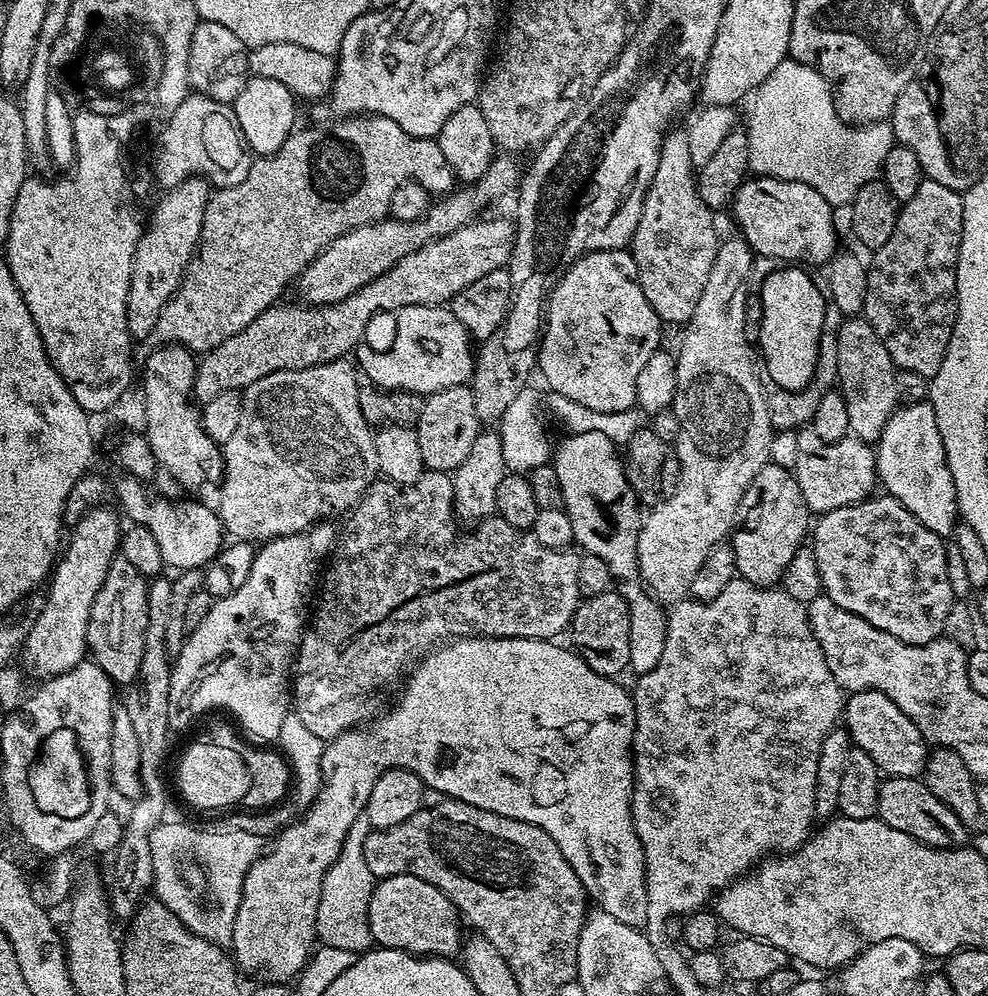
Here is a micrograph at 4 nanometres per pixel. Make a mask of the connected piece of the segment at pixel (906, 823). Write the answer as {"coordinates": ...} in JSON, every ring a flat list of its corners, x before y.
{"coordinates":[[914,776,881,779,876,816,886,822,886,826,894,826,894,830,902,830,902,834,910,834,910,838,931,848,959,848,969,843,969,829,964,827,958,814,954,814,946,802,938,802,938,798,934,798,934,794,930,794,924,785,923,779]]}

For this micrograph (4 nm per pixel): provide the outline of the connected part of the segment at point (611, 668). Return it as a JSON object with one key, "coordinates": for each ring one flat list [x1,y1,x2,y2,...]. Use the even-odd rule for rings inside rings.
{"coordinates":[[609,590,581,599,570,625,571,632,574,650,588,663,590,670,613,678,619,677,619,672,629,671,630,610,619,591]]}

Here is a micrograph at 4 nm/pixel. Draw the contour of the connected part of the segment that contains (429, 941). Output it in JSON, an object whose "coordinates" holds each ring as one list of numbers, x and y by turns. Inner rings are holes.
{"coordinates":[[395,876,379,881,372,890,368,917,372,939,381,948,400,948,403,952,411,952,421,958,452,958,455,957,455,952,457,955,461,951,462,931,460,932,459,924,462,924,462,920,456,907,450,902,450,898,446,898,444,891,422,878]]}

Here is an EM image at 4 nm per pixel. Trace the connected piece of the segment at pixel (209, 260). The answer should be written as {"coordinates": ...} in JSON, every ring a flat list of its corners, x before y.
{"coordinates":[[361,114,336,118,333,121,333,124,328,124,325,128,297,127,288,135,286,142,282,142,282,146,273,156,256,156,246,178,242,178,242,182,229,188,217,187,209,195,208,205,204,211,202,230,200,231,200,243,197,244,196,250,192,254,192,260,184,272,184,277,180,280,180,285,176,288,176,293,170,297,168,305,160,312,158,322,150,337,153,345,177,343,193,354,203,354,214,350,214,346,218,346,222,342,226,342,226,338,246,330,246,326,250,326,250,322,254,322,254,318,258,318,258,314,262,314,277,303,283,297,280,295,291,284,293,287,299,281,300,276,306,270,306,266,310,266,310,262,314,262,314,258,318,258,318,254,322,254,322,250,326,250,326,246,330,246,330,242,334,242,339,236,358,226,377,224,380,220,385,219,389,215,388,207,392,201,392,195,394,190,398,190,398,186,409,182,420,184,429,194,436,196,445,195,453,189,456,182,455,173,450,164,446,162,446,158,443,157,442,150,436,145,435,139,427,136,412,136,401,121,391,120,385,116]]}

